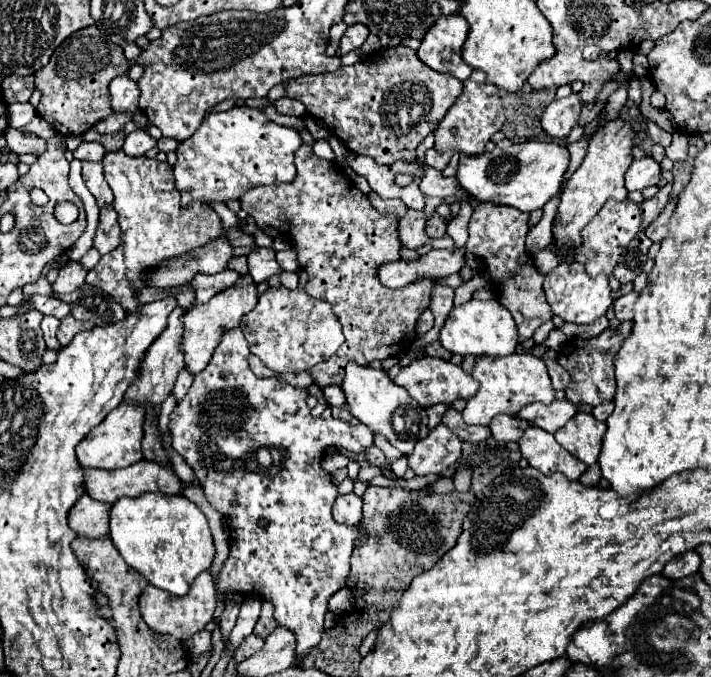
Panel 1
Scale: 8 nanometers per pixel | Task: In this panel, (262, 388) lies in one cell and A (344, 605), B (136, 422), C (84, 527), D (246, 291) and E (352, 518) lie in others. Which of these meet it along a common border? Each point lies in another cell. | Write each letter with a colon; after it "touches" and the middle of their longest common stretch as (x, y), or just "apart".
A: touches (331, 596)
B: apart
C: apart
D: touches (215, 348)
E: touches (335, 520)

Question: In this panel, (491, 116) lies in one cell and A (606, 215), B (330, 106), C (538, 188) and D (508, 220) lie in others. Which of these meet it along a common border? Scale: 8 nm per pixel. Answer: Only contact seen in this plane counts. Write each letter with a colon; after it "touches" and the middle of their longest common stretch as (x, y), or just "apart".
A: apart
B: touches (449, 108)
C: touches (471, 155)
D: apart

